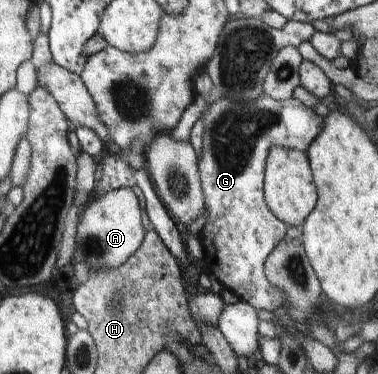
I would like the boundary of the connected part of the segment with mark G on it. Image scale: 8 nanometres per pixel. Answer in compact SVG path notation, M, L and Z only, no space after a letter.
M263 95L253 102L243 102L243 104L221 97L211 106L209 105L207 114L203 114L203 124L205 124L205 135L202 141L203 153L198 158L198 170L205 194L204 214L207 216L207 221L199 240L205 251L208 273L214 274L224 288L232 291L240 300L249 303L257 311L273 313L284 305L279 290L267 281L264 265L269 254L284 240L288 227L273 215L264 200L267 156L269 150L275 146L296 149L300 152L307 151L323 128L323 117L295 97L279 102Z

